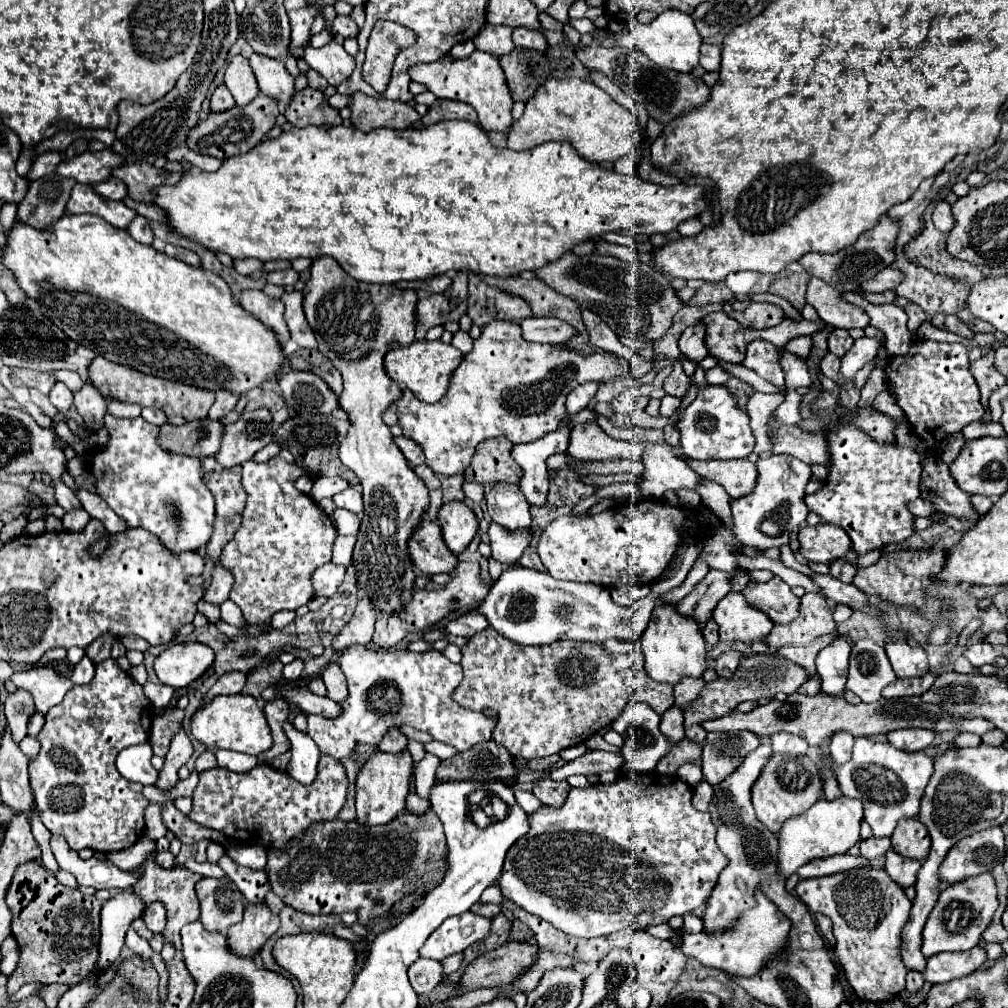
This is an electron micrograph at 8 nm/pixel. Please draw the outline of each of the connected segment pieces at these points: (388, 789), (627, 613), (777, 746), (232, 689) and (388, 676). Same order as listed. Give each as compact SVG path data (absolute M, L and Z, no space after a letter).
M403 750L401 754L387 754L387 752L373 752L371 758L367 758L357 774L355 782L355 808L357 808L357 822L367 826L387 824L397 814L405 810L405 800L409 794L409 782L413 776L413 758L409 750Z
M685 532L681 536L679 548L675 552L669 570L665 570L661 578L649 584L649 596L637 600L631 606L615 604L609 596L609 588L599 584L555 580L547 572L539 572L531 568L511 568L505 570L499 576L499 580L493 584L487 598L481 602L481 612L487 616L489 624L499 634L523 646L545 646L565 638L589 640L597 644L603 644L611 638L637 642L639 634L643 634L651 618L655 600L683 584L691 566L699 558L701 550L703 550L703 540Z
M779 732L771 736L771 746L773 752L785 752L785 754L805 754L807 750L807 742L803 742L803 738L795 736L795 734L787 734L787 732Z
M229 672L229 674L223 674L215 682L215 686L207 692L207 696L203 698L201 706L205 706L207 702L211 702L213 698L217 698L221 694L237 694L237 692L243 692L245 682L247 682L247 674L245 672Z
M351 646L351 648L343 650L343 654L339 656L339 666L347 676L347 688L349 688L349 698L341 704L343 714L333 720L319 718L313 714L307 716L307 722L309 722L307 734L315 740L319 750L327 756L341 760L351 754L351 750L355 748L357 742L377 746L389 728L399 728L405 724L431 734L435 740L449 744L459 752L463 752L483 740L491 740L491 734L497 726L497 718L485 716L481 712L463 710L461 706L455 706L455 702L451 702L451 690L455 690L455 686L459 686L463 672L461 672L459 664L453 664L437 650L427 650L427 652L417 654L417 652L407 652L407 650L367 650L365 646Z

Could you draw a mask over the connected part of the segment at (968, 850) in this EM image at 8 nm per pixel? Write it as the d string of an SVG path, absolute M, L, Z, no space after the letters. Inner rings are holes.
M995 826L991 830L975 832L959 840L959 844L955 844L949 850L947 858L943 860L939 874L943 882L953 884L969 876L991 872L997 864L1003 862L1003 856L1005 856L1005 836L1003 830Z

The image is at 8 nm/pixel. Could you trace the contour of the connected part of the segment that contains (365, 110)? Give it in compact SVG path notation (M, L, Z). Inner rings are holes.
M363 92L351 94L349 110L351 110L351 124L363 132L371 132L375 128L405 130L411 128L421 118L417 110L409 104L371 98Z

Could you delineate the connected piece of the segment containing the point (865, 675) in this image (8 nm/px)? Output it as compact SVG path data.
M859 640L853 644L847 676L847 688L851 692L855 692L863 702L877 702L881 690L895 680L897 676L889 664L885 648L871 640Z

